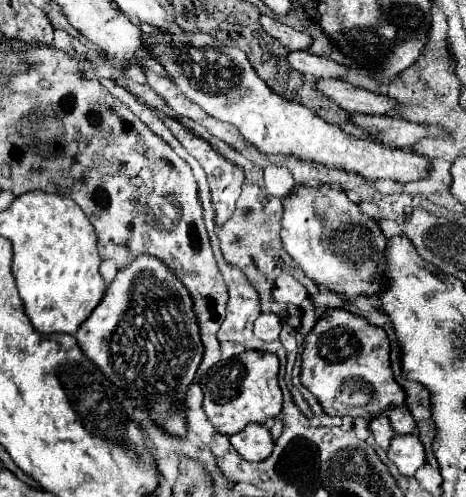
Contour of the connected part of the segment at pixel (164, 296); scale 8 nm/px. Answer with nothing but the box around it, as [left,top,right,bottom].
[76,254,204,438]

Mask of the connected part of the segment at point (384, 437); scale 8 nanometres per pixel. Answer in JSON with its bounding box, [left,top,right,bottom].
[370,414,392,450]

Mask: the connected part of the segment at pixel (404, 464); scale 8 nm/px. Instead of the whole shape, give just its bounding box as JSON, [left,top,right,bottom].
[388,434,426,476]

